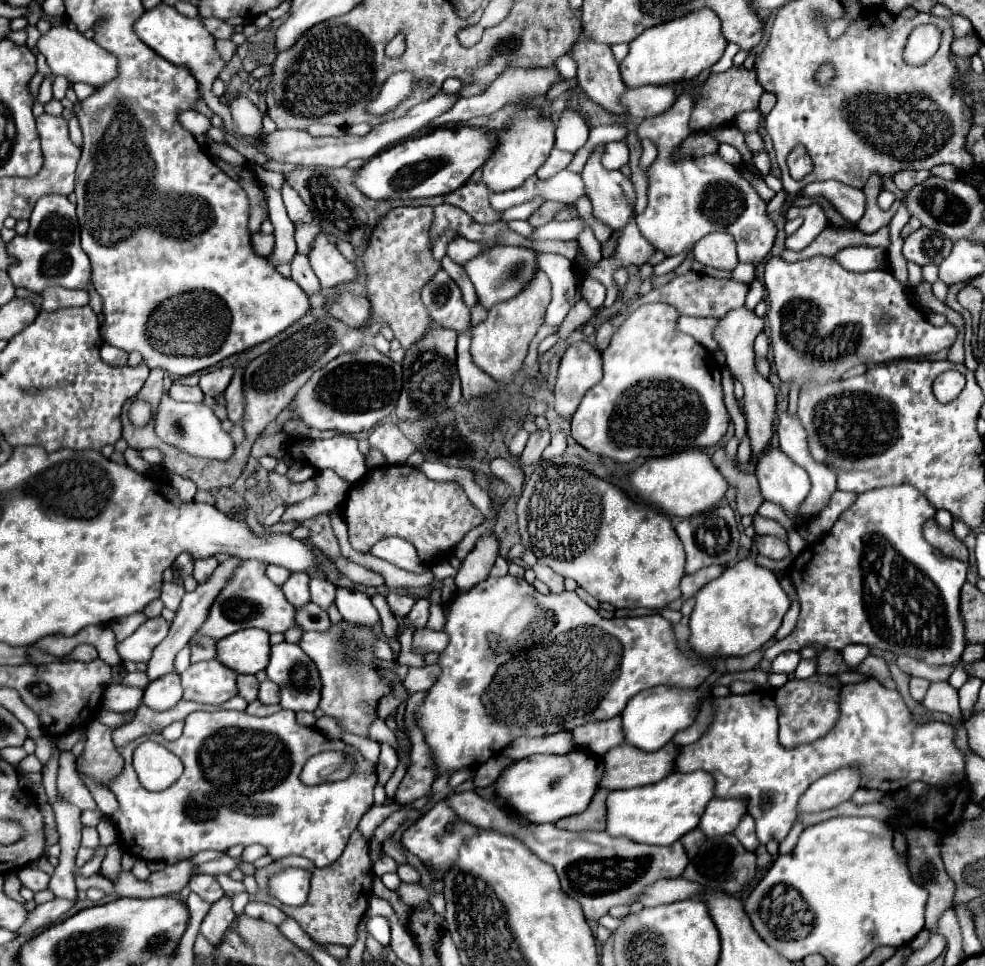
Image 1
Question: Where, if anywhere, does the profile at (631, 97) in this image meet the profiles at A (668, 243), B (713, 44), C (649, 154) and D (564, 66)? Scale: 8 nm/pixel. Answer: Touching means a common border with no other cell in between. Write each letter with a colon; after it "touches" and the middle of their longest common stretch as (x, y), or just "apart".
A: touches (663, 112)
B: touches (648, 85)
C: apart
D: apart

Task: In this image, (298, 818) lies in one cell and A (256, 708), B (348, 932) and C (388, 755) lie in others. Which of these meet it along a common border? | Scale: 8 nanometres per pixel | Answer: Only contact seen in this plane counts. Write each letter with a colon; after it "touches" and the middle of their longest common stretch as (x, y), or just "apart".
A: touches (262, 716)
B: touches (341, 852)
C: touches (376, 773)

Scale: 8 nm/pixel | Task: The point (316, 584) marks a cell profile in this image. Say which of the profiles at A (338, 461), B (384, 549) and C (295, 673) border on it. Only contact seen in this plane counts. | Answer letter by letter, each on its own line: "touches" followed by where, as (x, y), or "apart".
A: apart
B: apart
C: apart

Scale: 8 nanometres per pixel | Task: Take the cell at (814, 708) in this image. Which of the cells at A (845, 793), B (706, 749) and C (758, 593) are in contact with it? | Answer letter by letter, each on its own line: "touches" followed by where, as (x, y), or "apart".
A: apart
B: touches (818, 737)
C: apart

